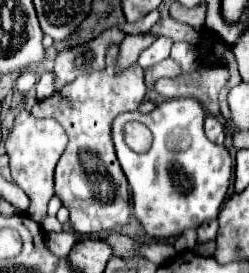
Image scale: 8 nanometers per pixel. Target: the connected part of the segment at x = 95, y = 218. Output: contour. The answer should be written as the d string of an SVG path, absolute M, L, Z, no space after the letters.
M112 44L106 52L106 68L102 72L78 76L74 82L54 92L50 98L38 100L30 110L36 118L58 120L70 138L62 158L56 164L54 192L68 208L72 228L82 236L102 234L110 228L122 228L122 224L128 224L130 220L128 180L118 164L110 130L112 120L118 114L138 110L146 94L146 84L138 64L116 72L118 52L120 46Z

